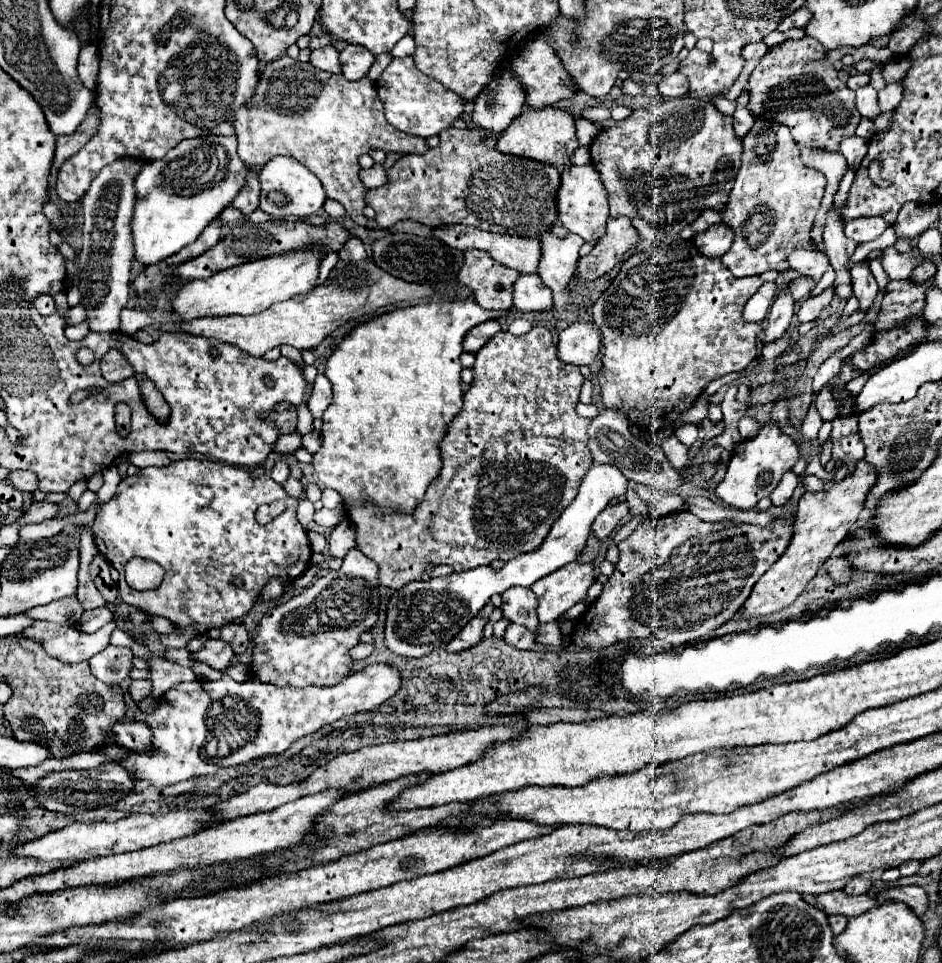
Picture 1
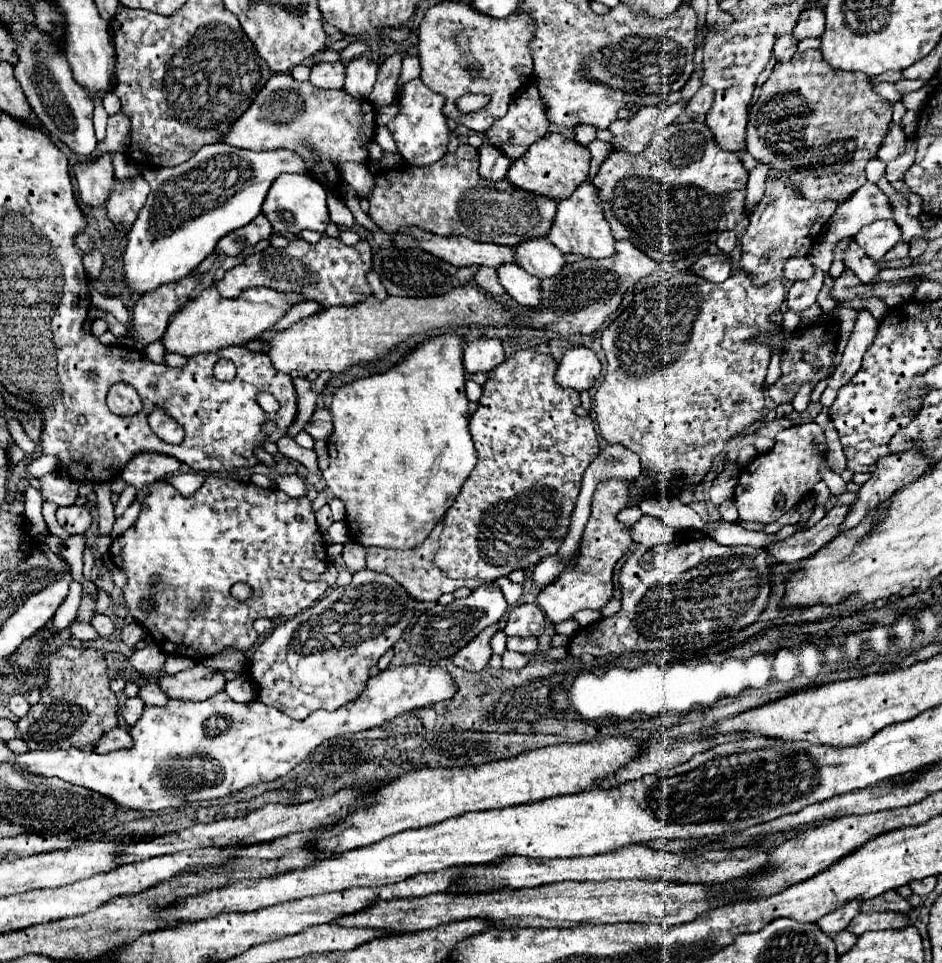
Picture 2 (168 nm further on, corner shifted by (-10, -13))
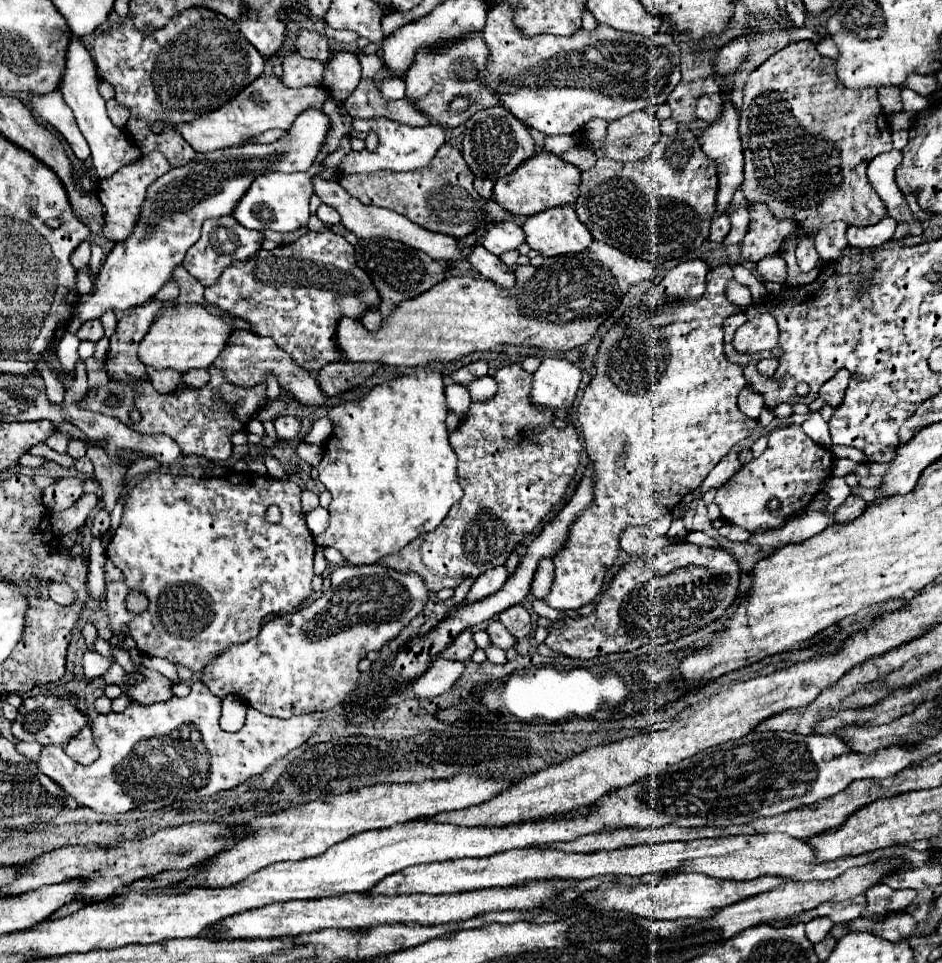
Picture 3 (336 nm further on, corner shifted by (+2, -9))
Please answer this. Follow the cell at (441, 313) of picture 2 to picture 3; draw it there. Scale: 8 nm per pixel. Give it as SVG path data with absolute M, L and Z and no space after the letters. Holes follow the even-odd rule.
M593 241L587 251L575 255L547 257L543 265L517 265L515 287L501 289L495 283L475 277L447 277L423 295L403 301L377 333L369 333L357 319L341 319L337 343L347 361L383 361L395 367L425 367L429 363L451 363L479 351L495 351L499 345L529 345L545 351L569 351L587 343L599 325L619 307L631 285L643 283L653 275L645 259L635 259L611 245Z

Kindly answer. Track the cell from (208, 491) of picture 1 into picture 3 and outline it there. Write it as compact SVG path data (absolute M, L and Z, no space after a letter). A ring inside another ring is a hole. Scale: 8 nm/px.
M149 473L137 483L133 483L127 489L125 505L123 505L123 519L119 529L115 531L115 537L107 549L107 557L115 563L115 567L123 573L123 583L107 583L107 613L109 613L109 627L113 635L123 635L127 629L127 635L135 639L137 649L145 657L161 657L171 663L183 665L191 669L193 673L201 671L207 663L211 663L223 649L239 643L247 643L261 631L261 621L265 615L275 613L291 613L295 607L299 607L309 595L311 595L311 579L313 579L313 553L315 553L315 541L313 535L307 531L305 517L301 511L301 487L291 479L273 479L269 475L255 475L255 473L227 473L221 477L209 477L209 479L195 479L195 477L173 477L163 473ZM269 505L277 505L281 509L281 521L279 523L267 523L265 511ZM129 591L139 591L149 599L149 607L143 613L129 613L125 607L125 597Z

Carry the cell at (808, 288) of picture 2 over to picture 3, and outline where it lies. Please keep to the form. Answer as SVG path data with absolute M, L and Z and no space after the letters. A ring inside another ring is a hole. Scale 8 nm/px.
M803 237L799 239L799 245L797 245L797 263L801 267L801 271L811 271L817 261L819 261L819 253L815 251L815 239L813 237Z

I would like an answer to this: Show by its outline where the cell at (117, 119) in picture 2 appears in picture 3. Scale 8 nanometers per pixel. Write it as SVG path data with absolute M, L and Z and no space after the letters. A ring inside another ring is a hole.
M111 99L111 101L107 101L107 115L109 115L109 119L117 125L117 127L125 127L125 123L127 123L127 119L129 119L129 111L127 111L127 107L123 107L121 103L117 103L115 99Z

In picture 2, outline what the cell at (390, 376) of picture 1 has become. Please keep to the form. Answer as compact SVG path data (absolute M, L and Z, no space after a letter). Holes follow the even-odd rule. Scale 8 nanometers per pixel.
M443 333L415 345L391 369L341 385L331 403L333 435L327 441L329 467L323 479L331 493L345 503L353 541L369 547L411 549L421 545L445 511L453 505L463 481L477 463L469 433L469 399L465 395L463 337Z

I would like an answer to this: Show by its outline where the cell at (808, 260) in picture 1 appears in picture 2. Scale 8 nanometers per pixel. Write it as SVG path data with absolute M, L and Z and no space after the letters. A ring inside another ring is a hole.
M795 257L795 259L789 259L785 265L785 279L803 281L803 279L809 279L813 275L813 271L815 271L815 267L809 263L807 257Z

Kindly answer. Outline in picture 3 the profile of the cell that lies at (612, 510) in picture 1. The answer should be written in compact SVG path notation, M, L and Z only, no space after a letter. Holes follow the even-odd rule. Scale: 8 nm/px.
M721 263L709 271L709 285L701 301L663 305L657 313L633 303L623 319L603 337L597 351L595 377L585 387L577 411L585 449L595 465L595 501L571 525L565 549L553 559L555 581L551 593L545 597L549 607L569 611L591 603L601 593L607 569L613 567L621 553L621 531L629 525L649 525L671 513L687 493L703 483L709 471L733 445L749 437L747 425L757 425L737 407L737 395L745 387L743 367L731 363L723 353L723 321L737 311L725 297L729 279L733 279L733 269L729 263Z

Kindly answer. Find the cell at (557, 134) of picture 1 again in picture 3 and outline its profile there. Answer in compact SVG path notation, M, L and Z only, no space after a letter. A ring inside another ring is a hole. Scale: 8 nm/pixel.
M535 153L527 163L517 167L511 175L499 179L493 187L493 199L515 217L529 217L551 207L571 205L579 197L581 171L551 153Z

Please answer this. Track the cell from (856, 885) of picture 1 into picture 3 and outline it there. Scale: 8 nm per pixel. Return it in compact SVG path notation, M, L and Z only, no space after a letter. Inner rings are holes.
M819 917L819 919L809 921L809 923L805 925L807 939L809 939L811 943L819 943L823 937L827 937L827 935L829 935L831 925L833 925L833 923L831 923L827 917Z

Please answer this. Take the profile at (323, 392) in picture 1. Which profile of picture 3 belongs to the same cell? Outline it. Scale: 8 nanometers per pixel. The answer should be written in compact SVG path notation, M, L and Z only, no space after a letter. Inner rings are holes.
M277 417L273 423L275 423L277 439L291 441L291 439L297 439L297 437L299 437L301 421L299 421L297 417Z

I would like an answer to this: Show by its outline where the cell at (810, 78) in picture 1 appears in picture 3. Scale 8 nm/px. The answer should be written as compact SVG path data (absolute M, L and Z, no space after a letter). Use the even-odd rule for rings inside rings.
M799 41L799 43L791 43L789 47L777 51L759 69L755 69L747 77L743 93L745 95L743 95L743 107L739 113L739 133L741 133L741 141L743 141L743 151L745 151L745 181L741 185L741 191L745 193L749 203L767 203L767 207L775 215L775 219L795 219L803 229L809 229L809 231L819 231L821 227L825 227L833 221L843 221L843 223L855 225L855 227L867 227L867 225L883 219L883 215L887 215L887 207L883 205L883 201L879 199L879 195L875 193L871 183L867 181L867 173L865 173L867 163L871 163L871 159L875 159L875 155L881 155L881 153L893 149L891 125L887 123L887 117L877 101L875 89L847 89L847 87L839 85L837 81L833 81L833 75L831 75L831 59L825 59L823 55L819 55L819 51L815 49L815 45L811 41Z

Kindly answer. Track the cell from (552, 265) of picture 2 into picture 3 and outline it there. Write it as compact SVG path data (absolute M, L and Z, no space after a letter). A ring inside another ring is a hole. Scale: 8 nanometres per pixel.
M509 221L509 223L491 223L491 227L485 229L481 245L493 255L501 255L505 251L517 249L523 241L525 241L525 235L521 225L517 225L515 221Z

